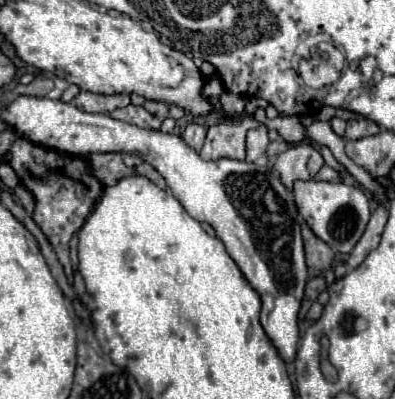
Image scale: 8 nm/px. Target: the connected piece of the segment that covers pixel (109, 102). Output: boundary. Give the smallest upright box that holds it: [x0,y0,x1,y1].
[72,91,130,113]

